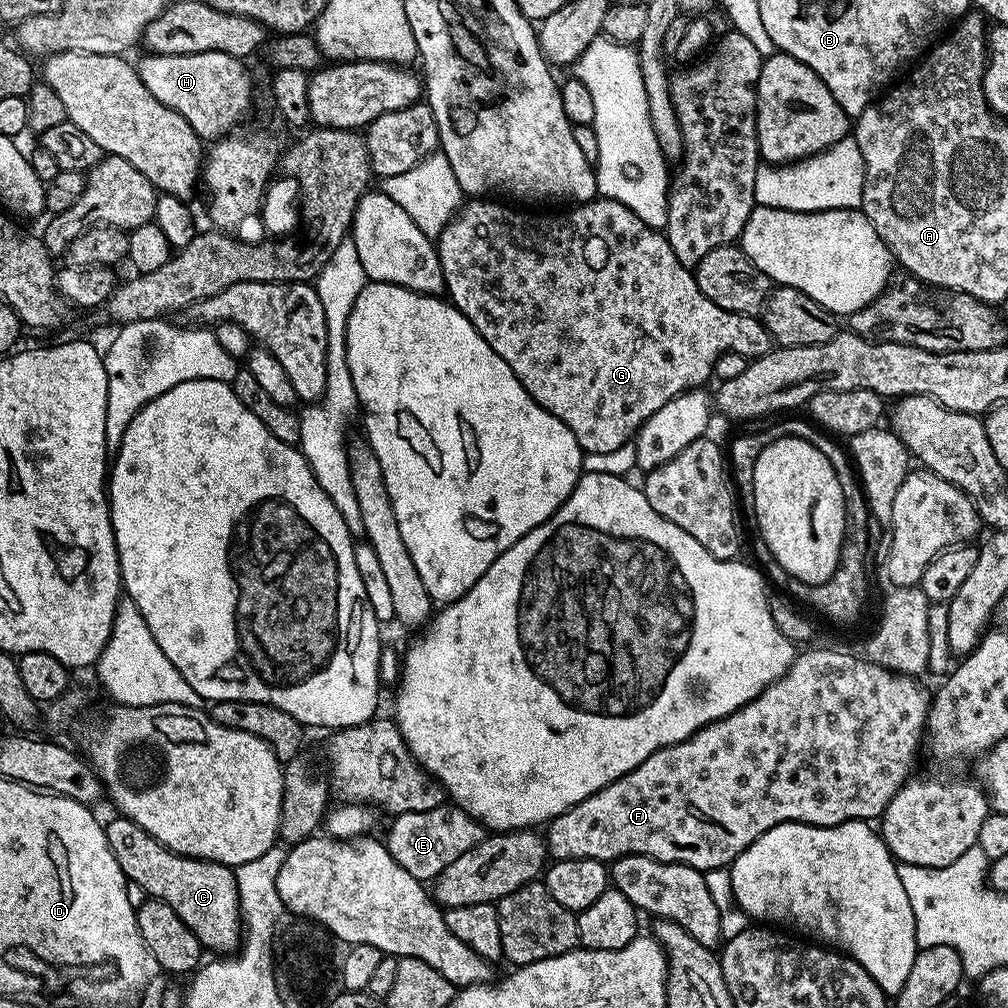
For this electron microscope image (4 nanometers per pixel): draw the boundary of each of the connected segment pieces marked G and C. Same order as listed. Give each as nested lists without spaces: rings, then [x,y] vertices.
[[[472,198],[467,201],[453,216],[452,220],[440,231],[435,241],[436,253],[442,266],[446,296],[482,334],[482,338],[514,370],[518,382],[534,397],[539,404],[554,418],[558,418],[574,434],[585,453],[606,454],[618,450],[629,443],[644,424],[666,402],[670,402],[683,392],[699,389],[713,375],[718,358],[727,352],[742,354],[749,358],[764,356],[771,352],[774,341],[770,333],[764,329],[763,319],[755,316],[744,316],[741,312],[722,310],[702,290],[698,290],[693,269],[685,268],[674,254],[667,235],[663,231],[646,226],[634,210],[630,210],[622,202],[611,198],[597,198],[577,203],[569,212],[561,216],[531,216],[528,212],[515,212],[504,204],[495,204],[492,198]]]
[[[117,815],[116,820],[107,821],[104,833],[110,842],[110,850],[114,858],[118,858],[118,866],[122,866],[124,876],[133,885],[136,884],[145,893],[145,897],[161,900],[190,926],[190,930],[200,939],[201,949],[212,951],[212,954],[232,954],[240,947],[242,939],[242,921],[240,918],[240,903],[238,902],[238,886],[236,885],[235,871],[229,865],[219,864],[213,860],[195,860],[189,856],[179,856],[171,852],[162,842],[158,842],[142,826],[132,820],[127,820],[122,815]]]

